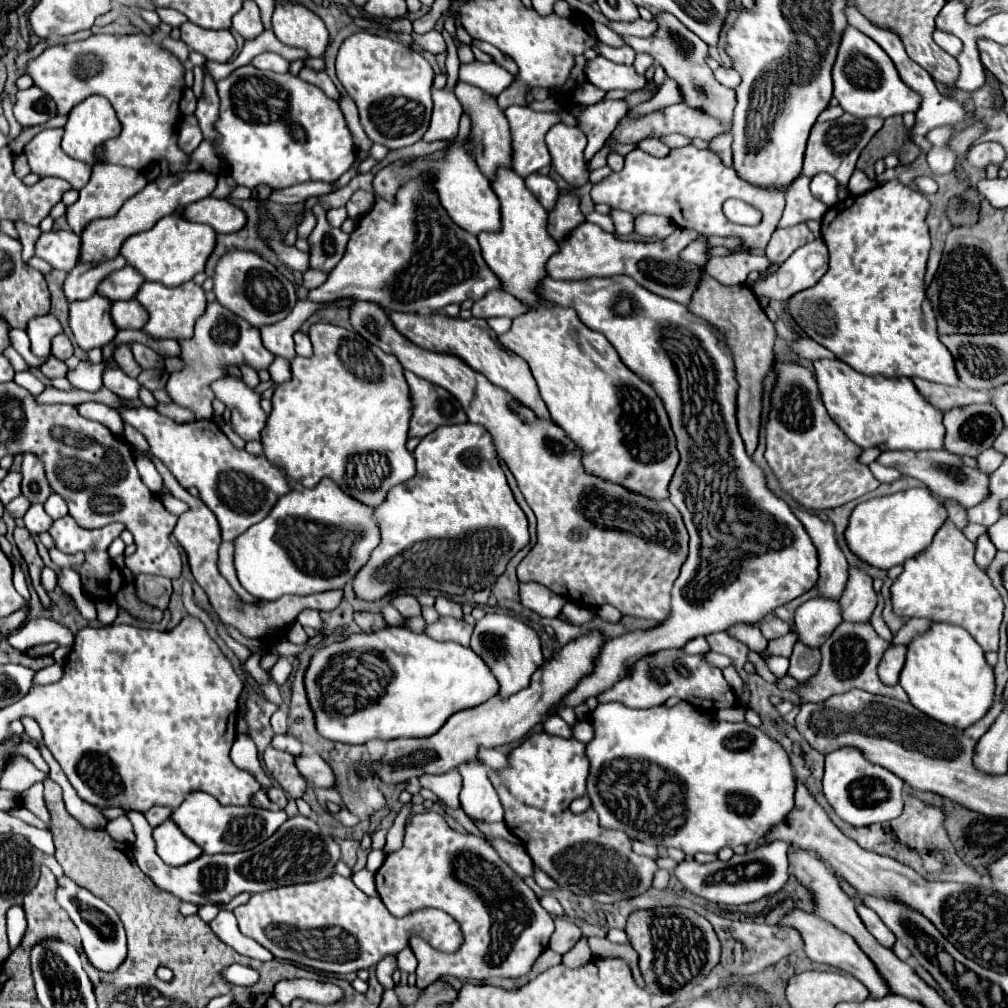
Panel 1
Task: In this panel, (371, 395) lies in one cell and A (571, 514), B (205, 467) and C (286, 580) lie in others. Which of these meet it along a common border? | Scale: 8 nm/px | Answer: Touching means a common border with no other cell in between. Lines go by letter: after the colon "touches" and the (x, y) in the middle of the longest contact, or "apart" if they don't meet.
A: touches (380, 348)
B: touches (275, 464)
C: touches (341, 489)

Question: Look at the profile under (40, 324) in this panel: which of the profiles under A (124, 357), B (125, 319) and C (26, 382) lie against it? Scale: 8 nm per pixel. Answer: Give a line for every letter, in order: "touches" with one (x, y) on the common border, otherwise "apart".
A: apart
B: apart
C: apart

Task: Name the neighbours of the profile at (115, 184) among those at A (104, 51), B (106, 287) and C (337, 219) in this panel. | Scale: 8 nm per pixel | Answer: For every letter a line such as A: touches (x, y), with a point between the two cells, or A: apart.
A: touches (122, 165)
B: apart
C: apart

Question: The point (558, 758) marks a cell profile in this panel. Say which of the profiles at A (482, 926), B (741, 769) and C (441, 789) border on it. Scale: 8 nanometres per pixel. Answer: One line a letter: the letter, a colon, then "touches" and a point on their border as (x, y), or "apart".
A: apart
B: touches (588, 768)
C: apart

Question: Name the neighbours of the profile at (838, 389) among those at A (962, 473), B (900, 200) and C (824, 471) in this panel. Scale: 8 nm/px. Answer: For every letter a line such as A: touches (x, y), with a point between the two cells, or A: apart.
A: touches (913, 450)
B: touches (871, 374)
C: touches (832, 417)

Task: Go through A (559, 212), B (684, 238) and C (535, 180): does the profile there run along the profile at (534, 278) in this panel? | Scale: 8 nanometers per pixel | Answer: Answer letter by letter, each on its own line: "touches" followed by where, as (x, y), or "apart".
A: touches (548, 231)
B: touches (549, 258)
C: touches (535, 197)

